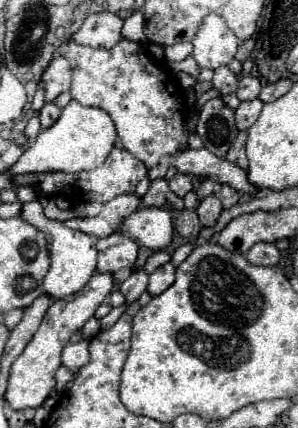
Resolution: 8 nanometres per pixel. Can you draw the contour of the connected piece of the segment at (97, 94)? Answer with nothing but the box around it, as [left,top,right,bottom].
[58,39,186,169]

